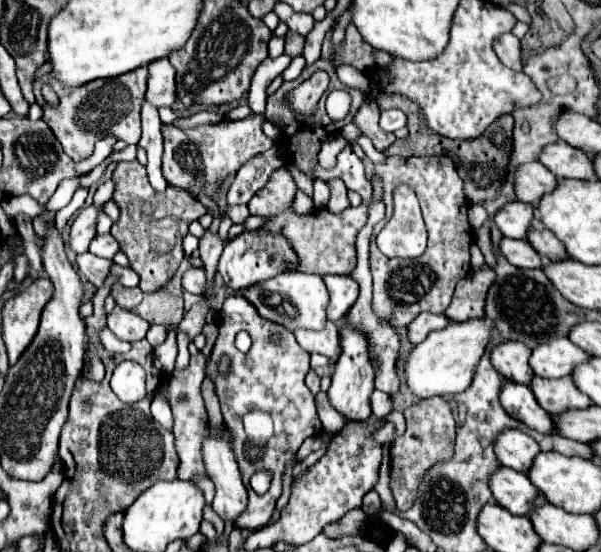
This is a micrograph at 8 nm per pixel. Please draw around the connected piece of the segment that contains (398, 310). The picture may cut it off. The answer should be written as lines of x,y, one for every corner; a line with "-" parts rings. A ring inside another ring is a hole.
390,156
384,164
378,164
378,166
374,168
374,174
378,174
378,176
382,178
382,182
384,182
384,204
386,204
386,218
384,218
384,220
374,228
374,236
382,230
382,226
388,222
388,218
390,218
390,214
392,214
392,192
396,190
398,184
408,184
408,186
416,192
418,202
420,202
420,208
422,208
422,216
424,216
424,222
426,222
426,230
428,230
428,248
426,248
426,252
424,252
420,258
416,258
416,260
386,258
386,256
376,248
374,238
372,238
372,244
370,244
370,272
372,272
372,278
374,278
374,300
372,300
372,308
374,308
374,312
376,312
382,320
396,322
396,324
392,324
392,326
396,326
396,328
406,328
406,326
408,326
408,324
410,324
410,322
412,322
420,312
434,312
434,314
444,312
444,310
448,308
450,300
452,300
452,294
454,294
454,286
456,286
456,282
458,282
460,278
464,278
464,276
470,272
470,240
472,240
472,226
470,226
470,222
468,222
468,208
470,208
470,202
468,202
466,196
464,196
464,182
462,182
462,178
458,176
458,172
456,172
456,168
454,168
454,164
452,164
450,158
436,158
436,156
422,156
422,158
410,156
410,158
402,158
402,156

